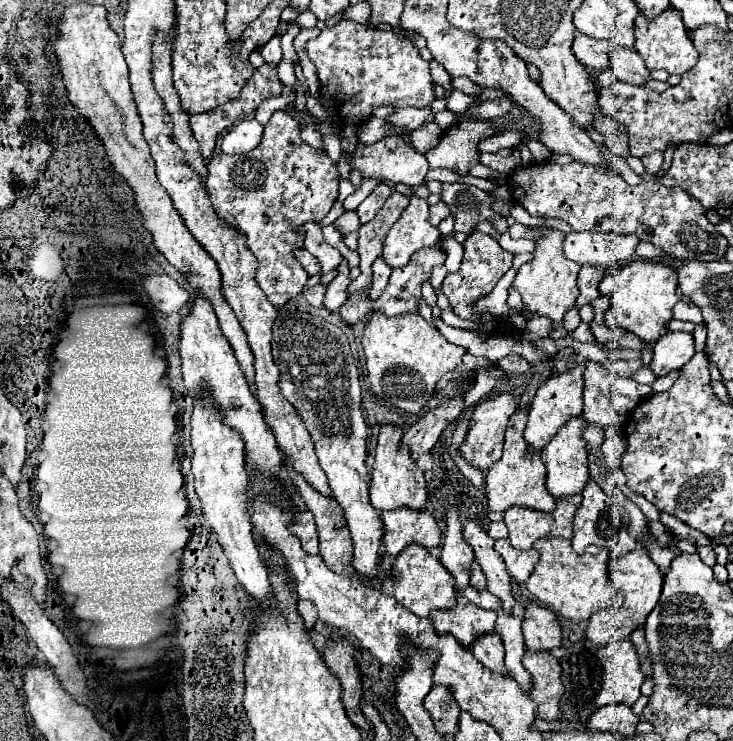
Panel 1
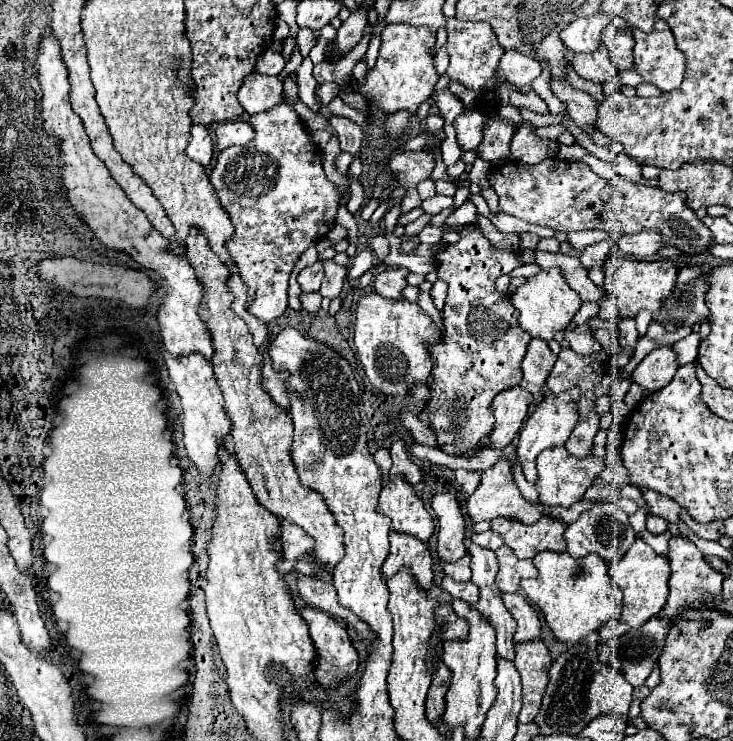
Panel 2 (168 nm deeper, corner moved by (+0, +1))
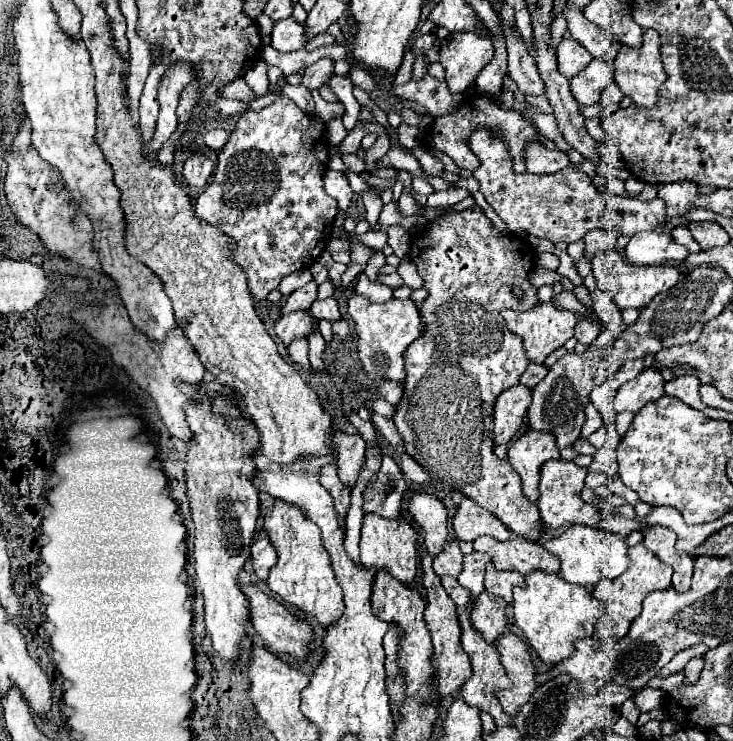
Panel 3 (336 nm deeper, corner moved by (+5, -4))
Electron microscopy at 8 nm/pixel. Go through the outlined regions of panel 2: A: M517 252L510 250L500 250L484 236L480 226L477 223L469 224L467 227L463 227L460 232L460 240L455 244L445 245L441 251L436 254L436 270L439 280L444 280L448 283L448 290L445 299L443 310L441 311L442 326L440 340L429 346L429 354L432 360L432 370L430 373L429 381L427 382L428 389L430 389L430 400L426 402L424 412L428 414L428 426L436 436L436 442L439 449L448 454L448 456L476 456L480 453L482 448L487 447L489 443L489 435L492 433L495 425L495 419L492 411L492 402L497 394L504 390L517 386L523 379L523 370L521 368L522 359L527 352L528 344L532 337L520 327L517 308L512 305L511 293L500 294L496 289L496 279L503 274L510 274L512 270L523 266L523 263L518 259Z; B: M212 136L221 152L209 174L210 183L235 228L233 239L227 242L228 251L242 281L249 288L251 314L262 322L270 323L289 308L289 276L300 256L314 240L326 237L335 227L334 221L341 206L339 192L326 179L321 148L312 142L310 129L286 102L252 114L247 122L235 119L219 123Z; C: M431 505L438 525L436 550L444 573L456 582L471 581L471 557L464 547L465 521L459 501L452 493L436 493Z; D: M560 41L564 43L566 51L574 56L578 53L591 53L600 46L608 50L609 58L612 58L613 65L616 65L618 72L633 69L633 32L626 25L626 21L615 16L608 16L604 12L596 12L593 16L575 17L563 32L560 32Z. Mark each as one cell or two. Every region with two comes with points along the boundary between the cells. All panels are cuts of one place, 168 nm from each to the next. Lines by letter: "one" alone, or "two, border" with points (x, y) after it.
A: one
B: two, border (247, 122), (254, 131), (251, 139), (244, 144), (235, 144), (221, 150)
C: two, border (467, 553), (454, 561), (442, 561)
D: two, border (628, 29), (622, 29), (614, 24), (609, 24), (600, 34), (600, 45)

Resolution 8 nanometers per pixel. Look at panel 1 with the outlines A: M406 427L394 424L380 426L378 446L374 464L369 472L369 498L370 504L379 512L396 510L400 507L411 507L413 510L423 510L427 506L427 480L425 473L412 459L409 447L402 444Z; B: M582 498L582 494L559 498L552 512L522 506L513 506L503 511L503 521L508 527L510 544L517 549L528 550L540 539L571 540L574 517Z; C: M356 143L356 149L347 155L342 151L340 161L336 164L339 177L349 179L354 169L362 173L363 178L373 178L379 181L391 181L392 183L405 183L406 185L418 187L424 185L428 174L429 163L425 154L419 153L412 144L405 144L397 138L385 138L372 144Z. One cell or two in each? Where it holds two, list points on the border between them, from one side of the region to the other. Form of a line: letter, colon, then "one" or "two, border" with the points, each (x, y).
A: one
B: one
C: one

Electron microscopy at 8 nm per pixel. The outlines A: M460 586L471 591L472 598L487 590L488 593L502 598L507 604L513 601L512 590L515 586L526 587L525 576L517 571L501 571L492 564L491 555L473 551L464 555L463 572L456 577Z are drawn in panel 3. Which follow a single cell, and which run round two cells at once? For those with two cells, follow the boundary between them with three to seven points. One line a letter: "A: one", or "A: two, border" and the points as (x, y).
A: two, border (491, 562), (485, 566), (483, 577), (485, 589)

